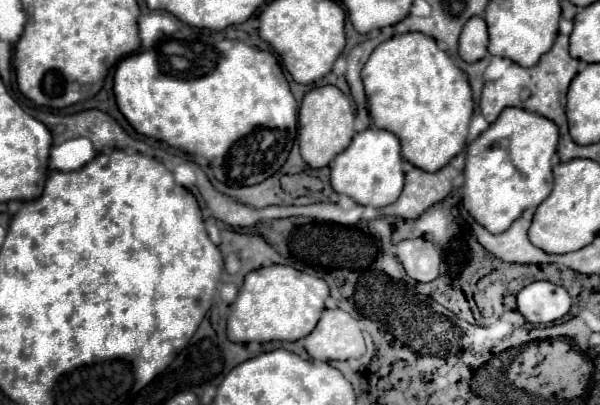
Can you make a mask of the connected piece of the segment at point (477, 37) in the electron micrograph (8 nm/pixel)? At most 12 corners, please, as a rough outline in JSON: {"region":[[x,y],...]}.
{"region":[[472,17],[460,33],[460,57],[466,63],[488,55],[488,29]]}

